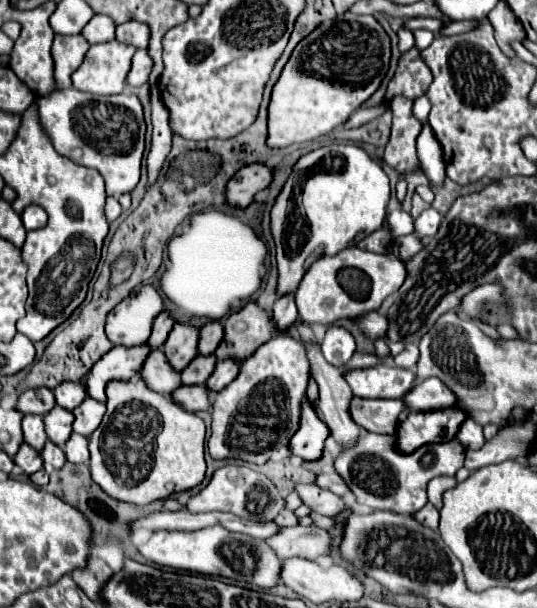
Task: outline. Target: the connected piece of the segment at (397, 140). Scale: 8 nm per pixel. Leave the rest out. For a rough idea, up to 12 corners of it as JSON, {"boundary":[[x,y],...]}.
{"boundary":[[393,96],[393,128],[383,160],[401,174],[420,169],[423,124],[413,100]]}

